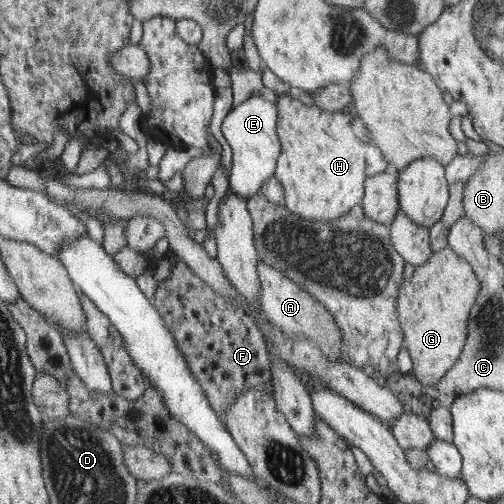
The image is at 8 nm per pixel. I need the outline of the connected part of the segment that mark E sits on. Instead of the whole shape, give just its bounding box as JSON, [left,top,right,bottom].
[222,95,282,198]

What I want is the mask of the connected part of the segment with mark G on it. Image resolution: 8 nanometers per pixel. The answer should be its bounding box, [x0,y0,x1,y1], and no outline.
[396,246,482,386]

